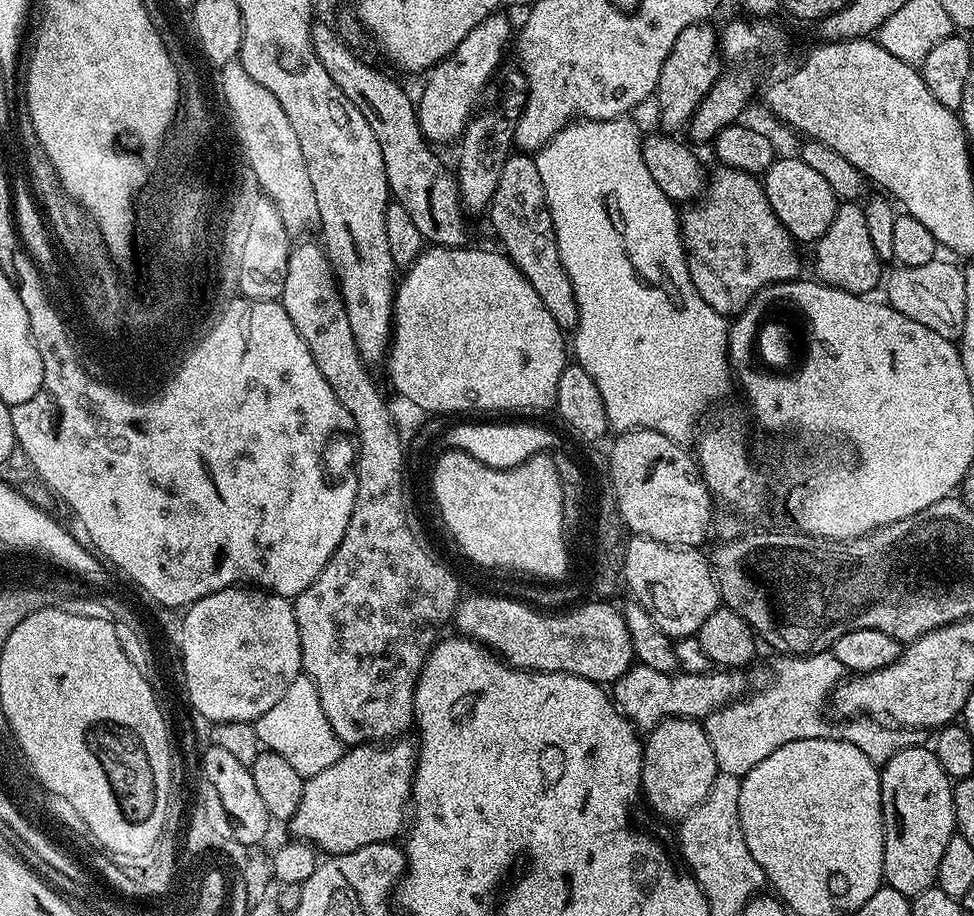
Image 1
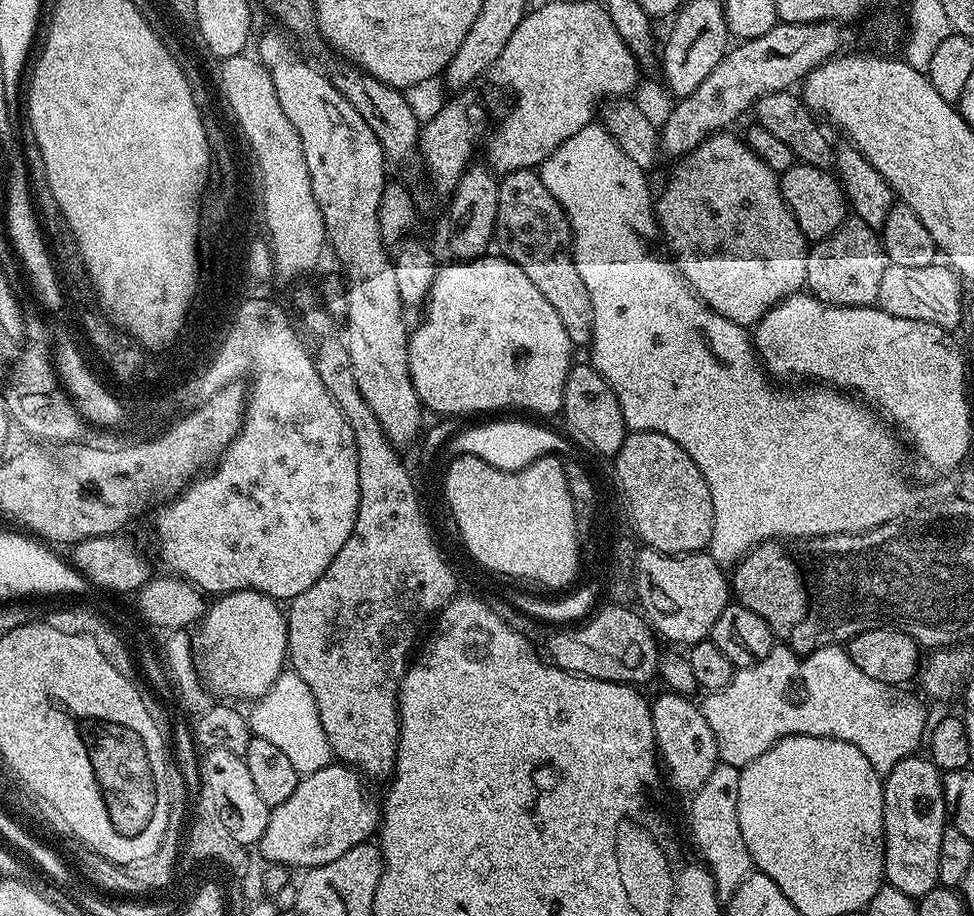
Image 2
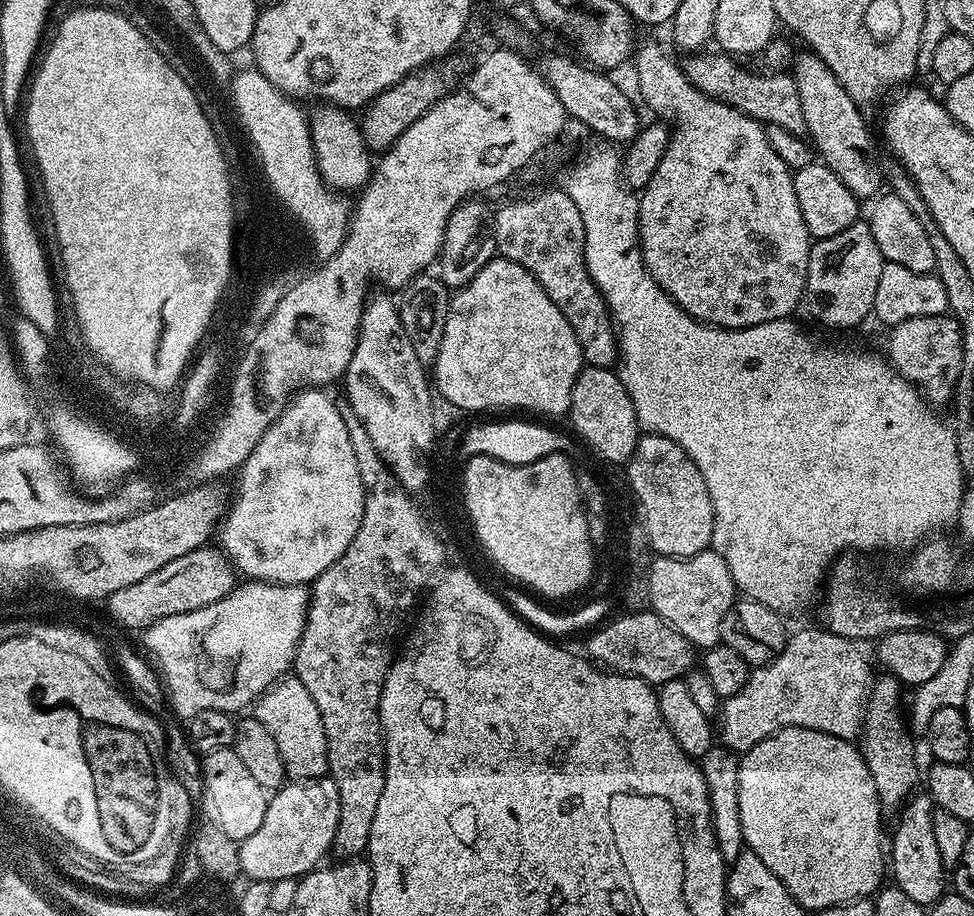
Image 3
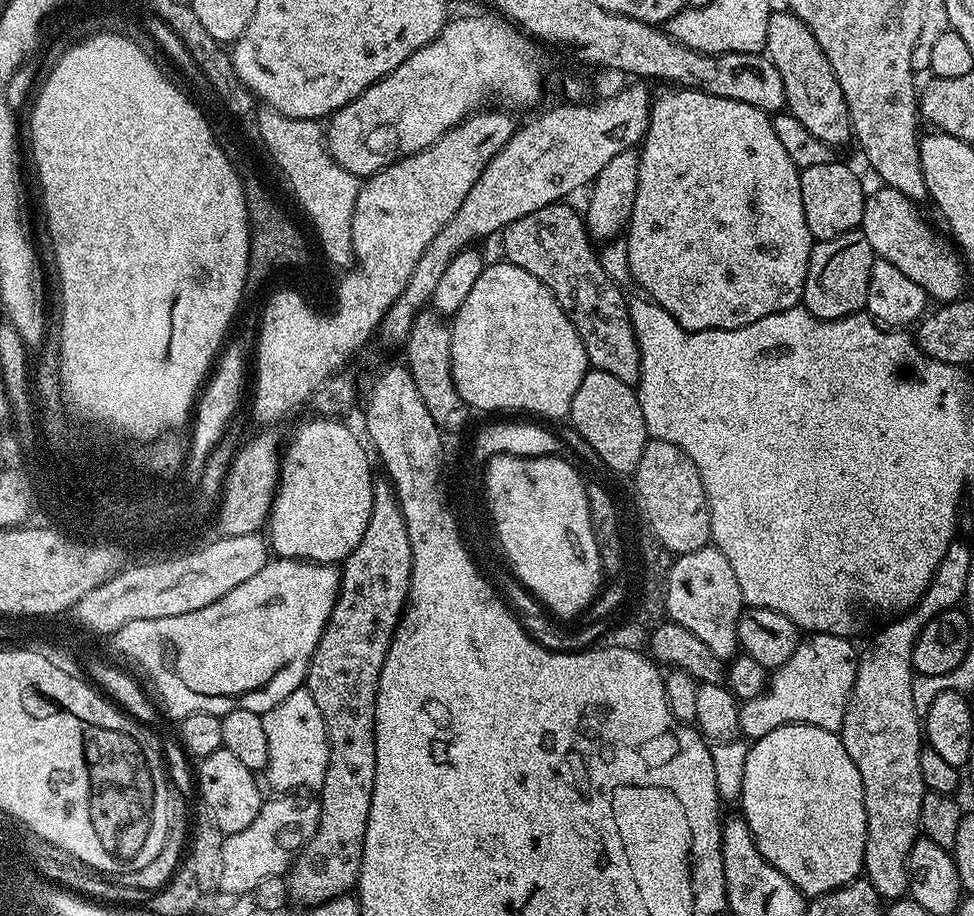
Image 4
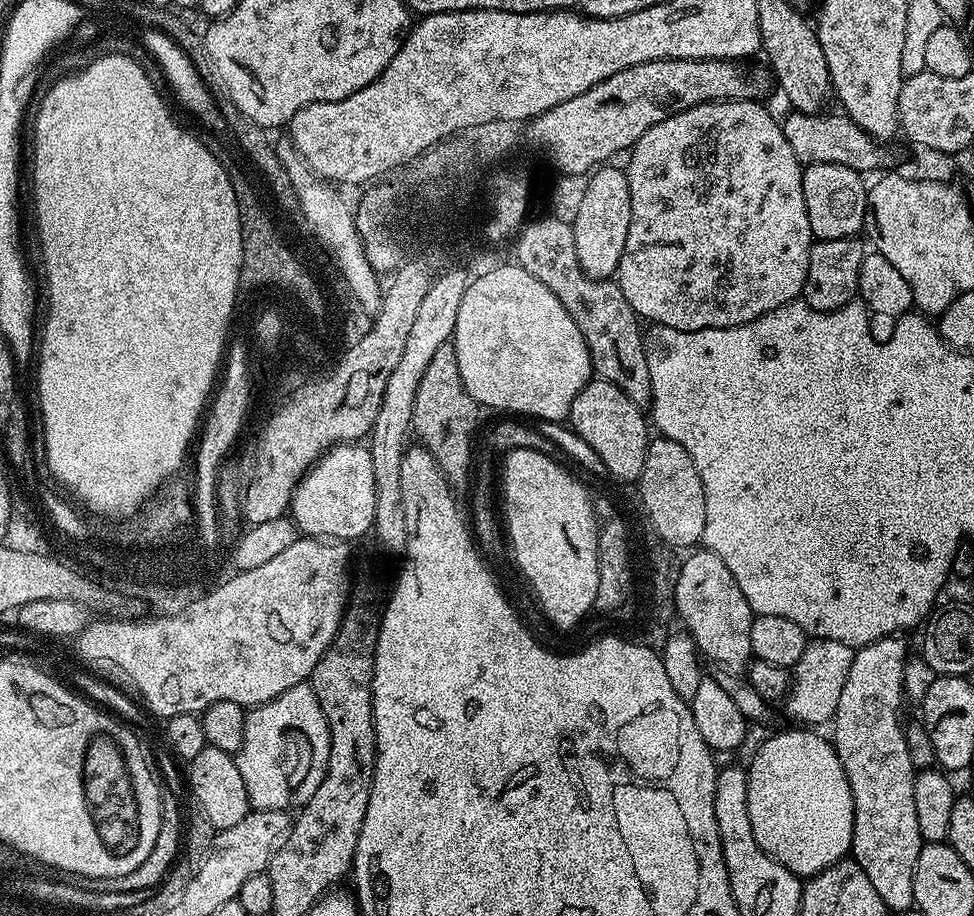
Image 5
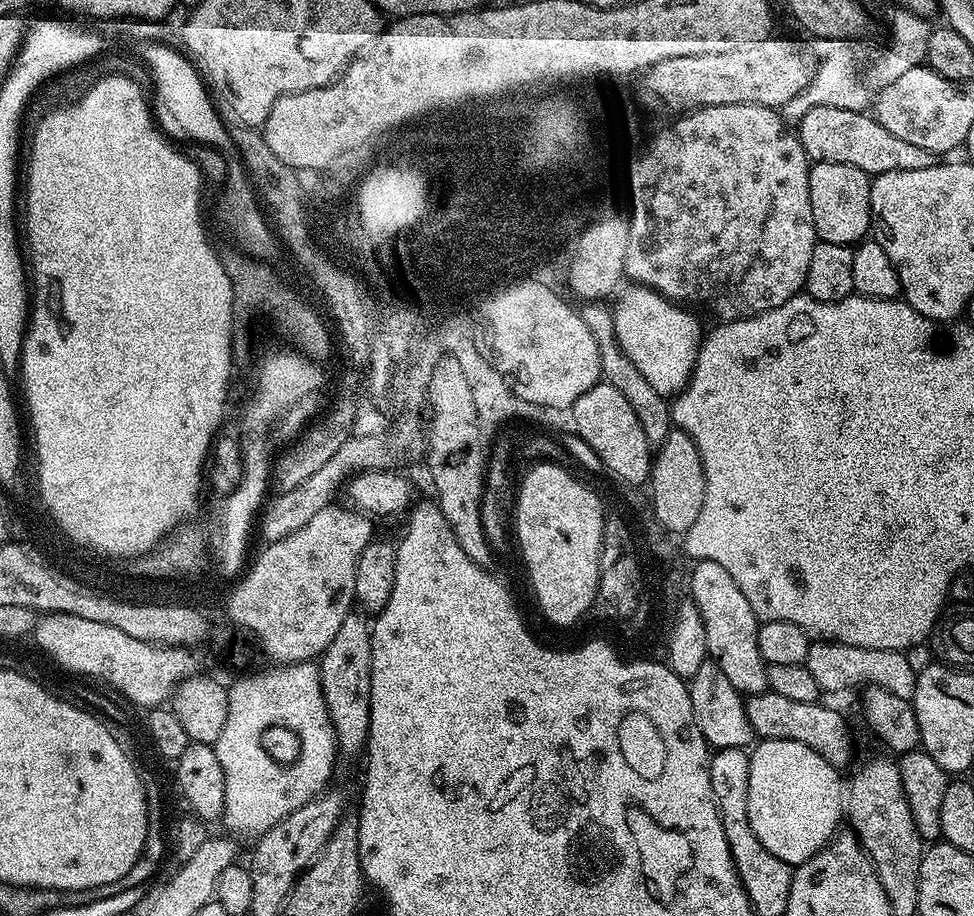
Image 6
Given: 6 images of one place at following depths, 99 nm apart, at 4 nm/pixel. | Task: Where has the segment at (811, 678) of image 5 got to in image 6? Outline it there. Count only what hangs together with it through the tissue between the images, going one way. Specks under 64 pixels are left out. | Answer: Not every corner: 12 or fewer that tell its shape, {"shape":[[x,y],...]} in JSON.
{"shape":[[813,639],[806,667],[821,693],[855,684],[911,700],[903,651]]}

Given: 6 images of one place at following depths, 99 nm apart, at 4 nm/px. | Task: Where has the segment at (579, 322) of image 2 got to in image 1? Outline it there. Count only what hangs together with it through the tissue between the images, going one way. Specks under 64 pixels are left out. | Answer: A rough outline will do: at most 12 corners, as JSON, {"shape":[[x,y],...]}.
{"shape":[[509,155],[486,216],[561,330],[580,311],[531,155]]}

